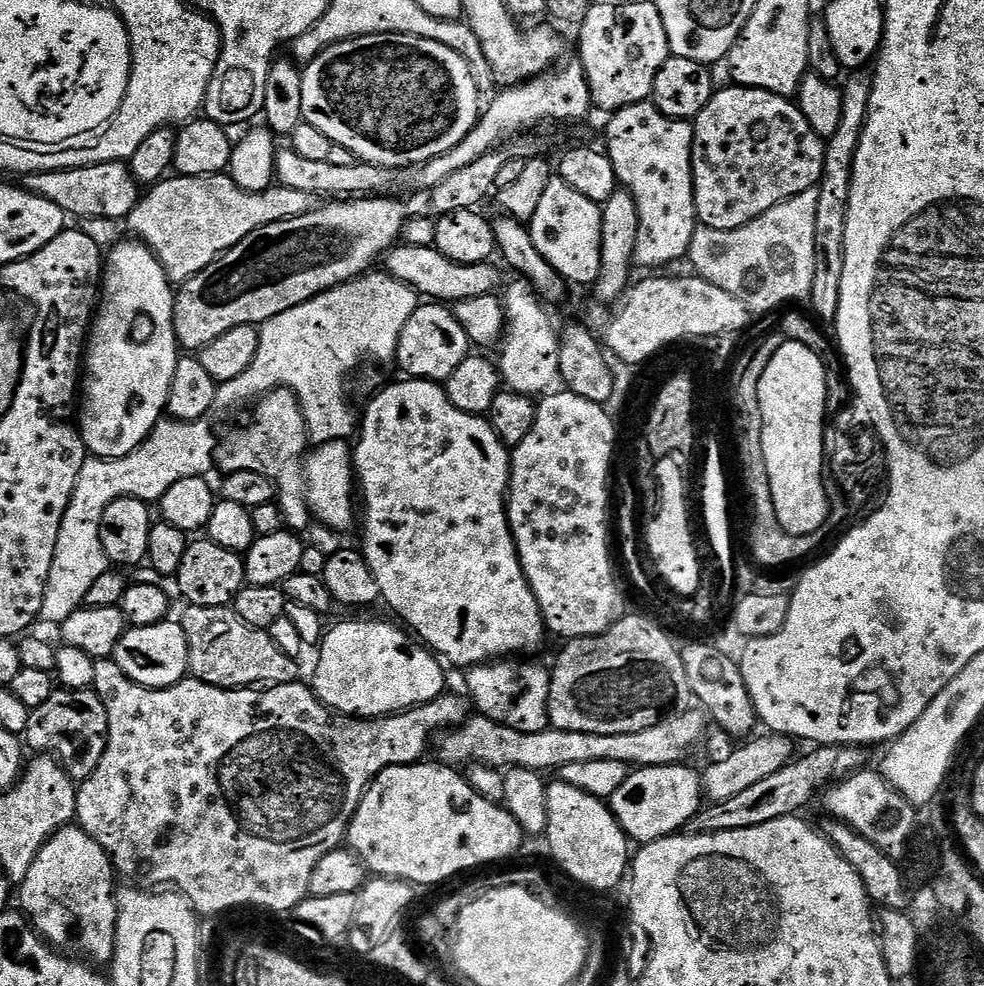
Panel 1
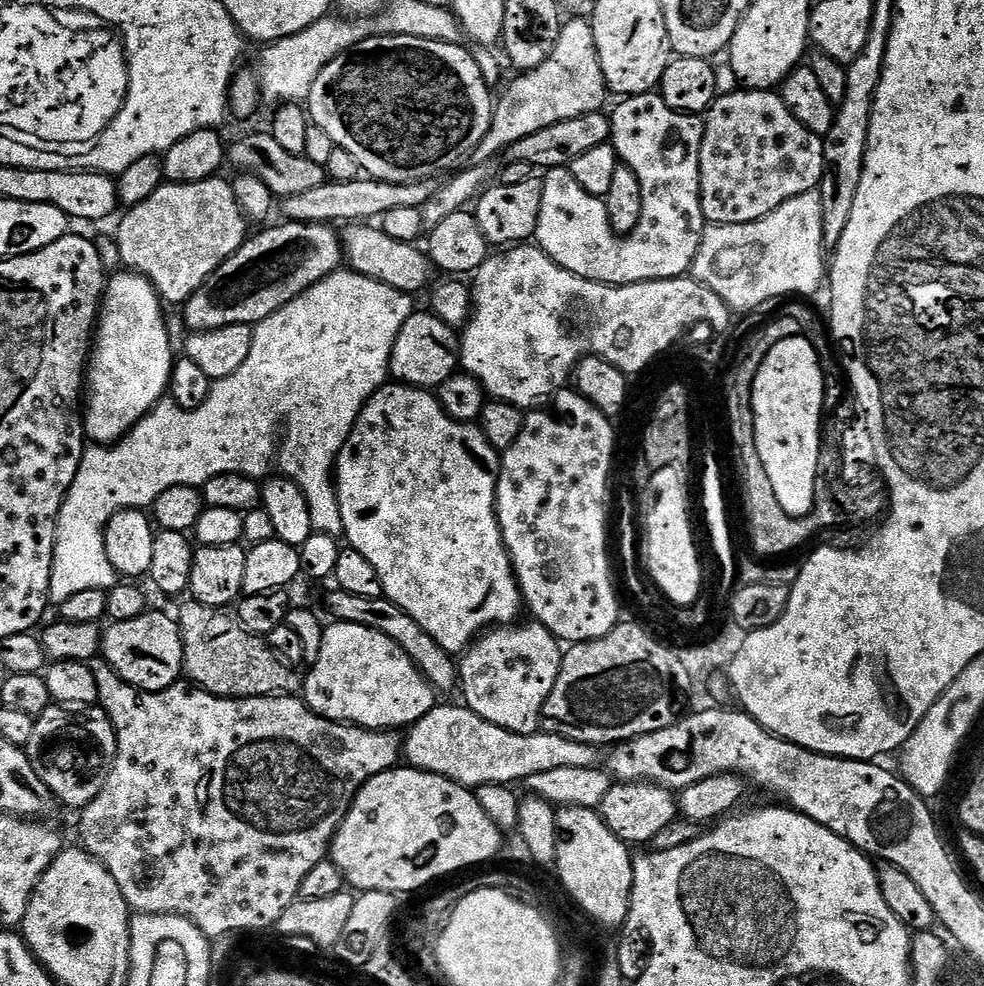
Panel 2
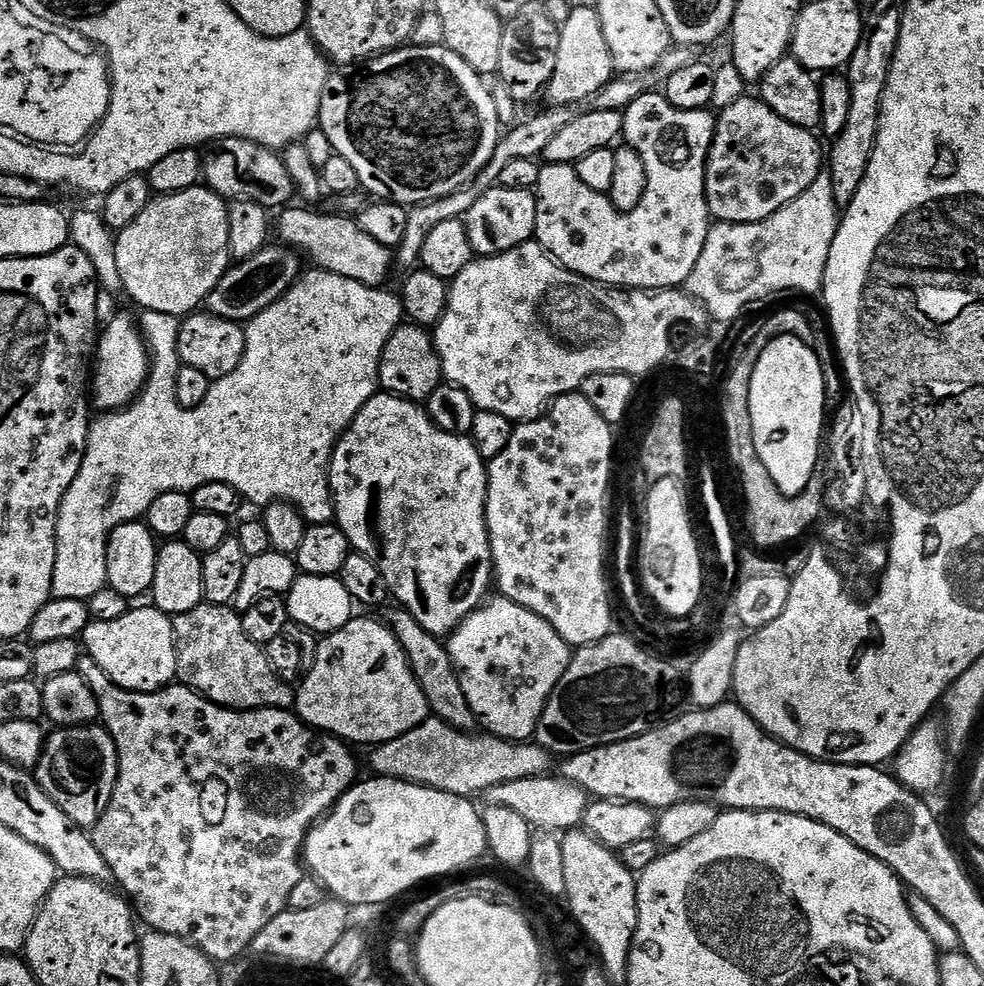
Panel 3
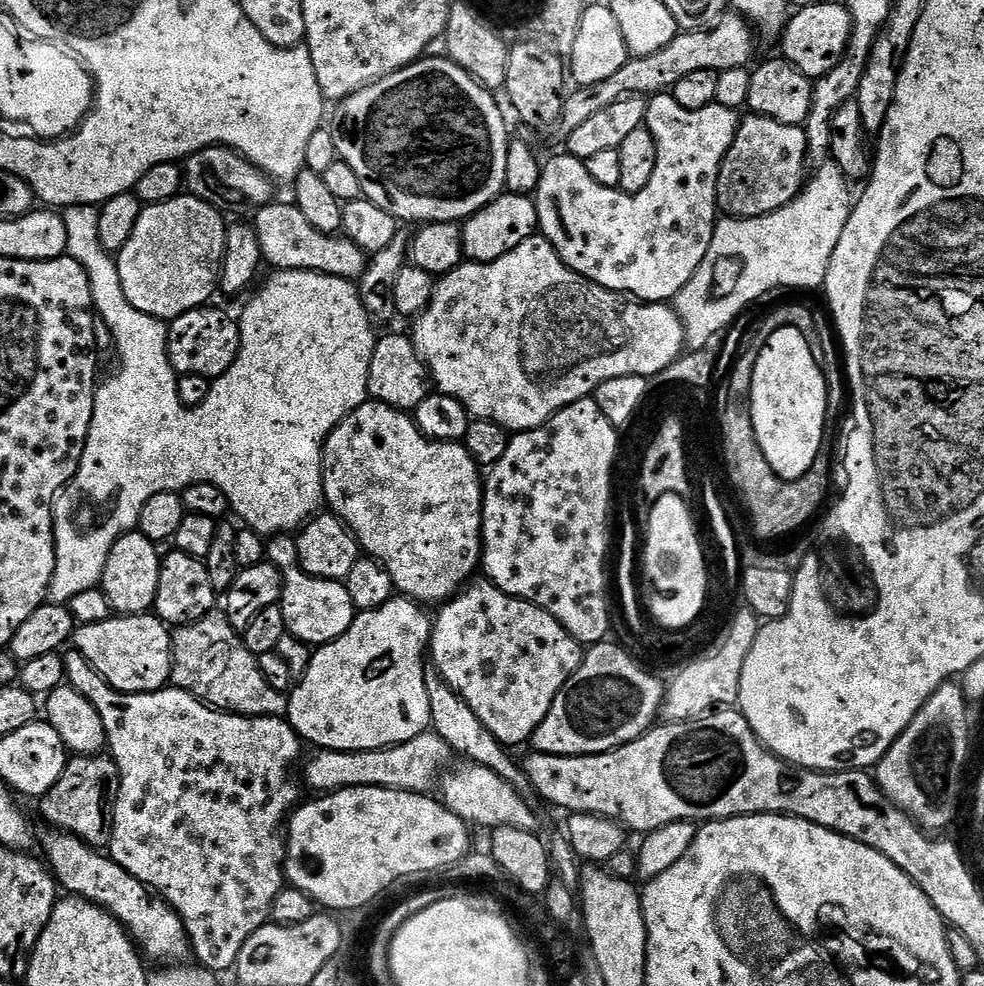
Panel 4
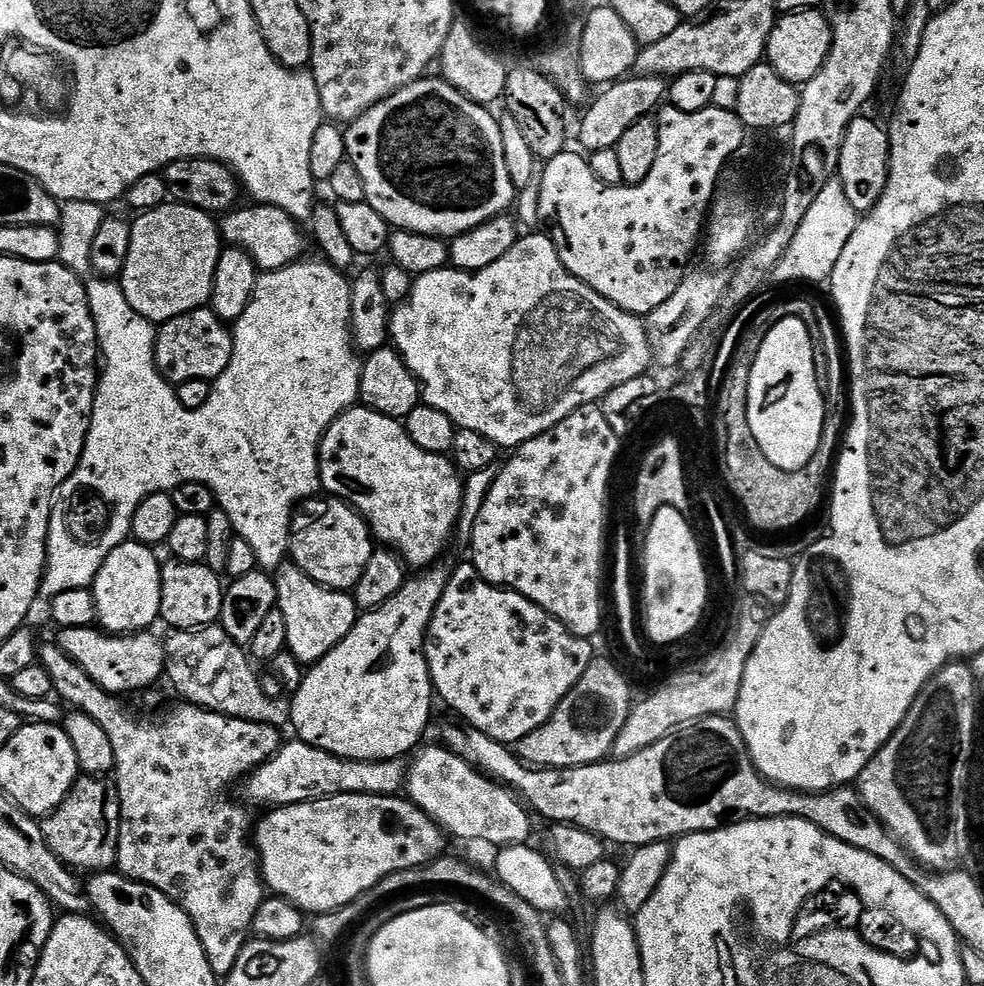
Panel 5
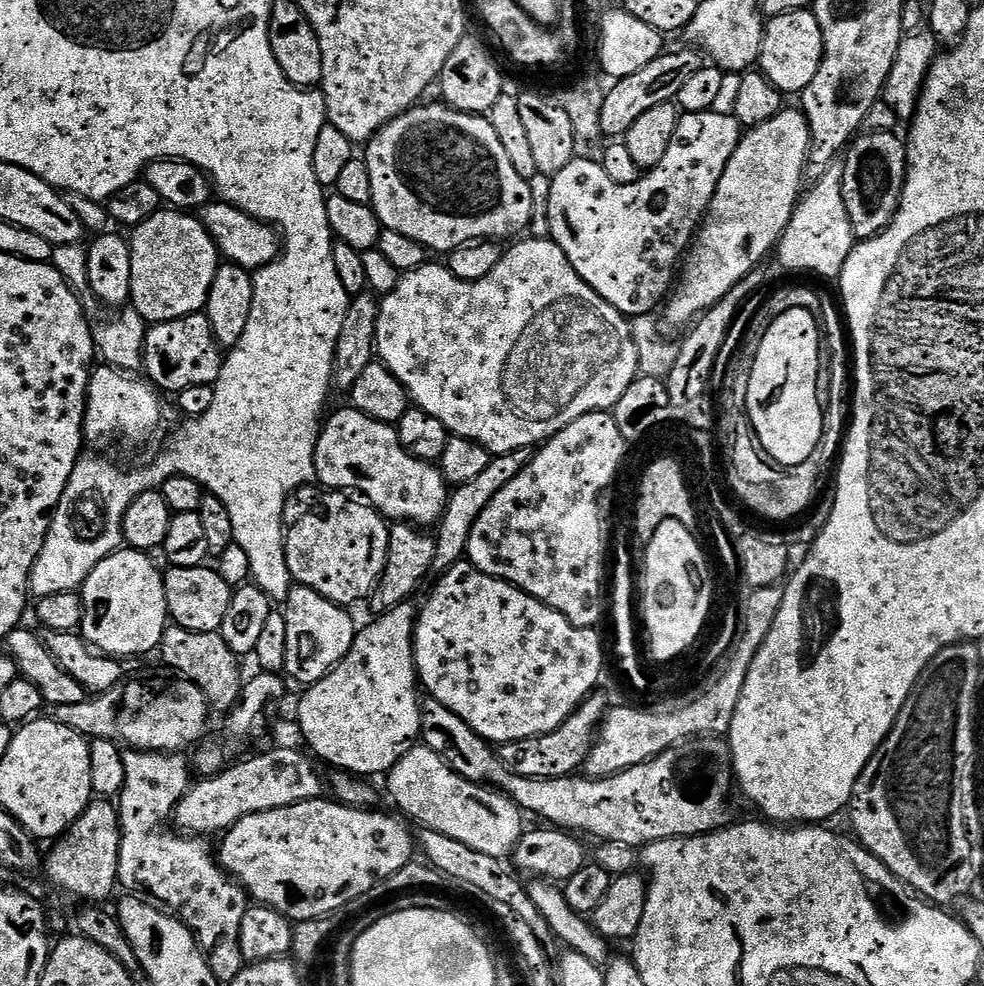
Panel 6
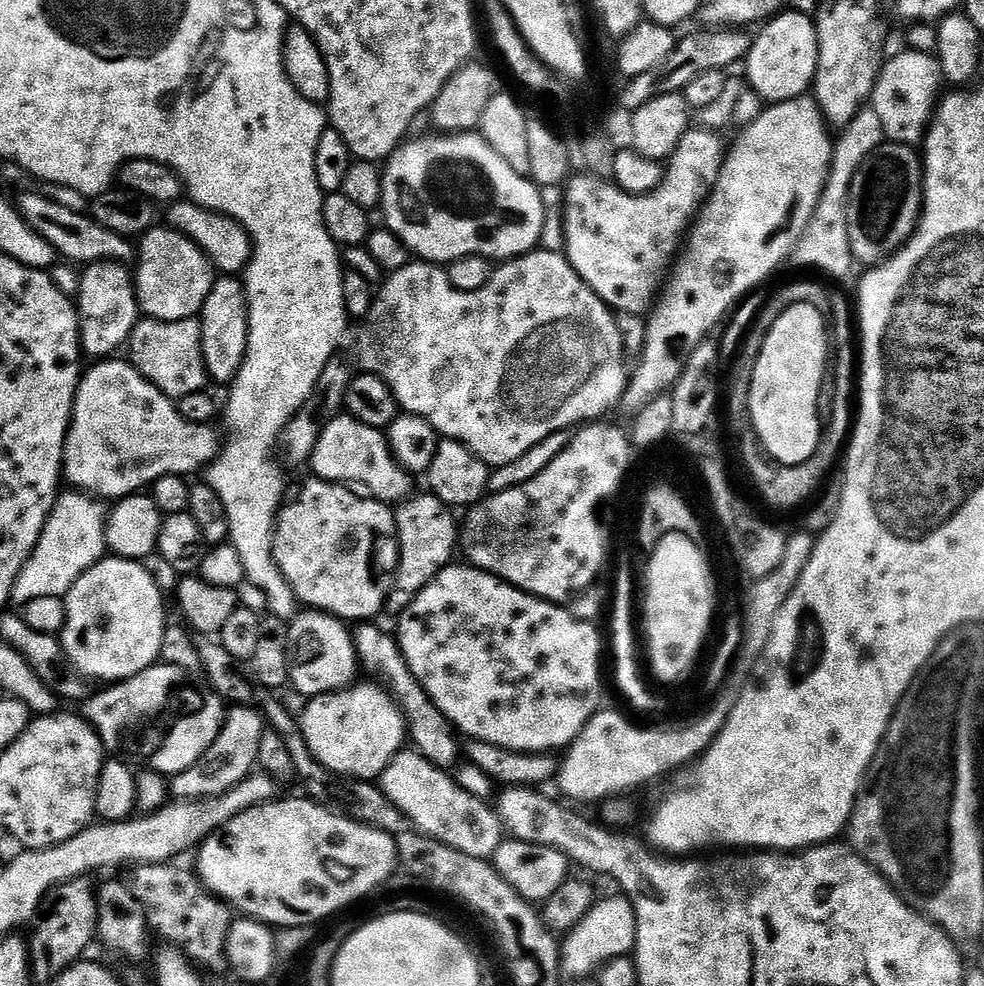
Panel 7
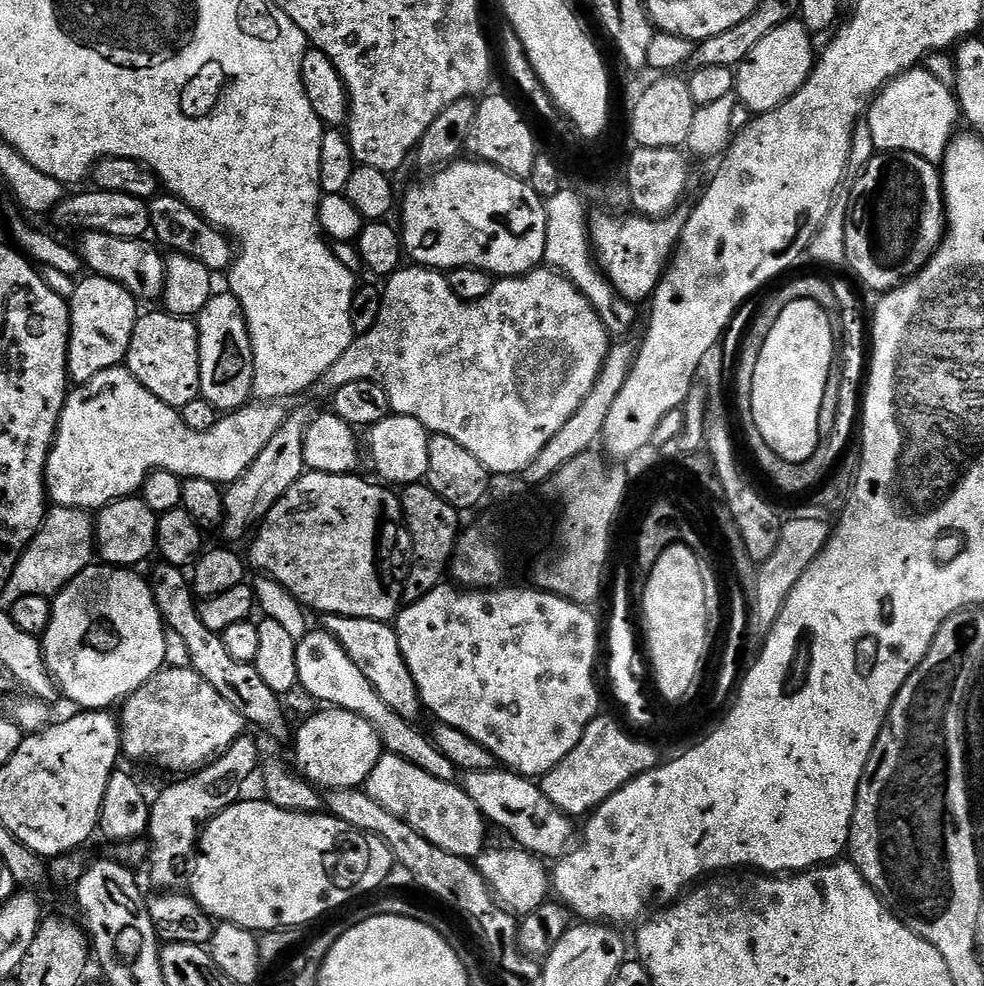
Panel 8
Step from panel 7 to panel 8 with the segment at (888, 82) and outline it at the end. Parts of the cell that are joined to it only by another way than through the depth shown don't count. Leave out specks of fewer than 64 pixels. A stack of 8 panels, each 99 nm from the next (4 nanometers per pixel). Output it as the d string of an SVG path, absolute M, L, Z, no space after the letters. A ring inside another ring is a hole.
M924 66L909 68L900 76L895 76L872 97L866 108L866 123L870 126L870 134L877 151L880 152L910 152L926 158L932 164L939 165L948 152L948 146L957 135L956 123L962 120L960 103L951 87L943 85L927 72Z

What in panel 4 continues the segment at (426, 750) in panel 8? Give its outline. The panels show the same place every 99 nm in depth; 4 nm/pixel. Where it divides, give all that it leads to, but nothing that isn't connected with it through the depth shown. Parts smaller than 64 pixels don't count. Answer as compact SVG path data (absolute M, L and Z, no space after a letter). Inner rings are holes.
M276 534L266 544L267 559L277 568L287 570L284 572L284 589L279 602L284 615L284 626L287 632L294 634L294 638L298 638L302 642L313 646L328 644L342 634L346 634L346 630L356 619L358 613L350 602L350 594L341 581L307 576L303 568L297 566L296 542L295 535Z

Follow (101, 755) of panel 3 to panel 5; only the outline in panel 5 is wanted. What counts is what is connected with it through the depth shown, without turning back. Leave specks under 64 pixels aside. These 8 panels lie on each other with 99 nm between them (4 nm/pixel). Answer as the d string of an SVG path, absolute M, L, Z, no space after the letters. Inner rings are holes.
M81 775L76 784L66 794L66 798L56 807L56 811L40 820L40 829L46 838L46 846L59 860L72 870L81 868L84 874L95 874L116 868L118 858L118 834L120 833L120 795L115 783L103 775Z

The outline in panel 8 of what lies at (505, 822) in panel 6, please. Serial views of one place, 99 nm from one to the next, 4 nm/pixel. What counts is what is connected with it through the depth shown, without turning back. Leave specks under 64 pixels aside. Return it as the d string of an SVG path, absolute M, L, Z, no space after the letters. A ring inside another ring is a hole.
M381 755L379 762L368 776L366 790L378 806L390 810L402 822L406 822L418 834L422 834L434 846L455 856L475 858L484 851L484 815L474 806L474 802L464 792L459 783L452 780L439 780L426 770L406 762L406 758Z

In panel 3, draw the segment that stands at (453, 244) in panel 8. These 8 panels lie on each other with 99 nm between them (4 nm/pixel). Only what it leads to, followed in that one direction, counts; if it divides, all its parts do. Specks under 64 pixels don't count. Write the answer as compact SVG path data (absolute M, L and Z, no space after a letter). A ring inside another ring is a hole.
M437 46L437 48L412 47L395 48L392 52L382 52L379 56L373 56L363 66L349 71L352 72L349 76L344 73L347 72L344 70L333 71L322 90L320 118L318 121L319 131L324 132L326 138L330 138L333 153L346 158L346 162L350 162L350 166L354 166L354 170L358 173L358 182L361 189L369 197L376 200L392 200L395 204L405 206L415 206L438 198L446 198L450 194L457 192L459 188L469 187L476 177L480 175L481 170L488 165L490 158L494 158L494 150L498 146L502 135L500 112L496 109L496 100L492 97L491 90L484 85L487 84L485 77L479 76L473 68L466 66L466 62L462 62L462 58L458 58L458 54L454 54L449 48L443 46Z

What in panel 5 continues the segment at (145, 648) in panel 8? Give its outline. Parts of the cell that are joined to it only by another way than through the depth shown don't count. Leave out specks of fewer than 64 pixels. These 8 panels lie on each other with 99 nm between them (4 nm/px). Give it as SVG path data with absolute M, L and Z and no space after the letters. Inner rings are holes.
M125 542L117 546L116 549L114 549L112 553L110 553L110 555L108 555L108 557L106 557L104 560L103 566L100 567L95 580L93 580L90 585L94 598L96 599L96 618L99 627L103 629L103 631L109 634L131 634L133 632L142 632L151 629L153 627L151 624L154 622L157 623L157 621L160 620L160 570L162 564L161 561L156 561L156 556L152 552L155 551L153 551L149 545L139 542Z

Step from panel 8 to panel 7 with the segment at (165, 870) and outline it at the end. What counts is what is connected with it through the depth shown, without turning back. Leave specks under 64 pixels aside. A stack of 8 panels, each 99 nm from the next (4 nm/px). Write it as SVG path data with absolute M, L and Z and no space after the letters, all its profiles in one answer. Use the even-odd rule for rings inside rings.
M229 707L220 733L214 738L204 757L179 776L171 777L171 795L176 800L210 800L238 786L257 767L258 745L262 742L265 727L266 721L255 707Z

